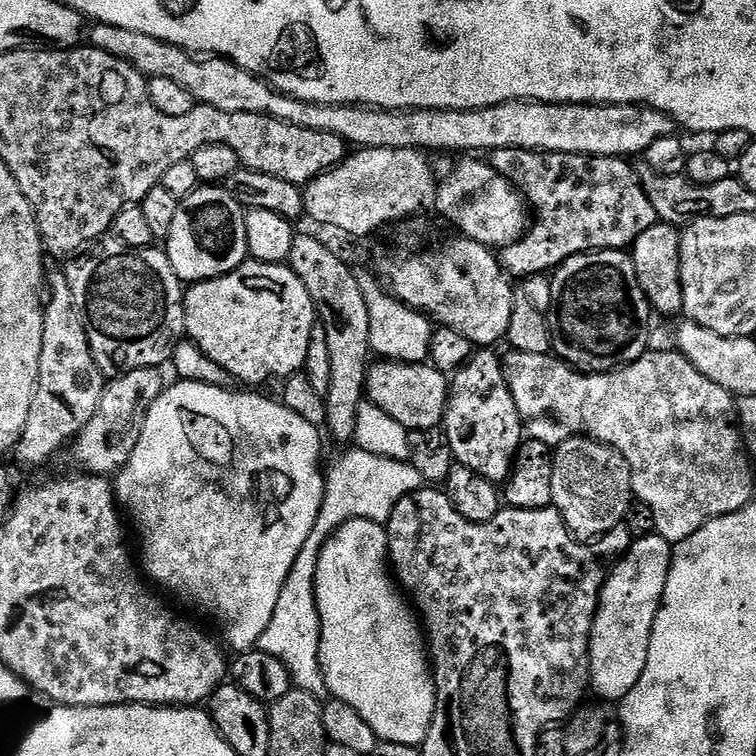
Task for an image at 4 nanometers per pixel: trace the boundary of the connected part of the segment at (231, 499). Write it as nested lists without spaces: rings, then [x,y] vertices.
[[[180,380],[176,385],[165,387],[164,393],[150,406],[150,414],[146,414],[146,422],[142,426],[142,438],[138,438],[138,446],[134,446],[134,454],[128,465],[119,473],[114,484],[114,491],[119,507],[128,512],[140,523],[140,552],[138,560],[142,572],[149,580],[157,580],[168,592],[173,592],[180,600],[188,604],[200,603],[208,612],[213,612],[220,620],[228,623],[228,640],[236,650],[252,650],[257,647],[262,634],[268,629],[274,610],[278,606],[278,596],[282,594],[282,586],[294,566],[294,558],[302,550],[306,538],[314,526],[316,512],[300,512],[300,508],[319,505],[324,494],[325,477],[320,476],[320,428],[306,422],[306,418],[298,418],[294,410],[290,410],[279,399],[271,400],[268,396],[259,396],[256,390],[240,390],[219,388],[209,384],[199,384],[189,380]]]

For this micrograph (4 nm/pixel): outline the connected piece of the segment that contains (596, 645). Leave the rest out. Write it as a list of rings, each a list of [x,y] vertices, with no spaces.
[[[655,534],[637,539],[633,548],[616,564],[613,572],[607,573],[600,590],[600,606],[592,623],[592,640],[588,644],[588,675],[590,688],[604,700],[619,702],[623,700],[634,686],[638,686],[638,678],[642,678],[642,670],[646,670],[646,654],[650,650],[650,634],[654,626],[654,618],[660,609],[662,594],[666,590],[666,578],[672,565],[673,545]]]

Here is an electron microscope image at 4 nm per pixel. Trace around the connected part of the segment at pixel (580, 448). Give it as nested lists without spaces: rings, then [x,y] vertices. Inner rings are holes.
[[[574,436],[555,449],[552,458],[552,504],[575,539],[589,542],[595,536],[604,536],[616,527],[620,528],[625,523],[633,501],[632,468],[624,455],[613,450],[609,444],[600,444],[586,436]]]

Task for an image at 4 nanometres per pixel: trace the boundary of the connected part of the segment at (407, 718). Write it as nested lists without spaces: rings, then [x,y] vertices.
[[[352,519],[344,522],[325,542],[316,567],[320,669],[329,693],[365,719],[381,741],[414,748],[423,745],[424,739],[428,737],[436,713],[436,685],[430,671],[421,625],[413,609],[404,605],[405,597],[398,588],[396,593],[395,587],[397,585],[390,575],[387,527],[368,520]]]

